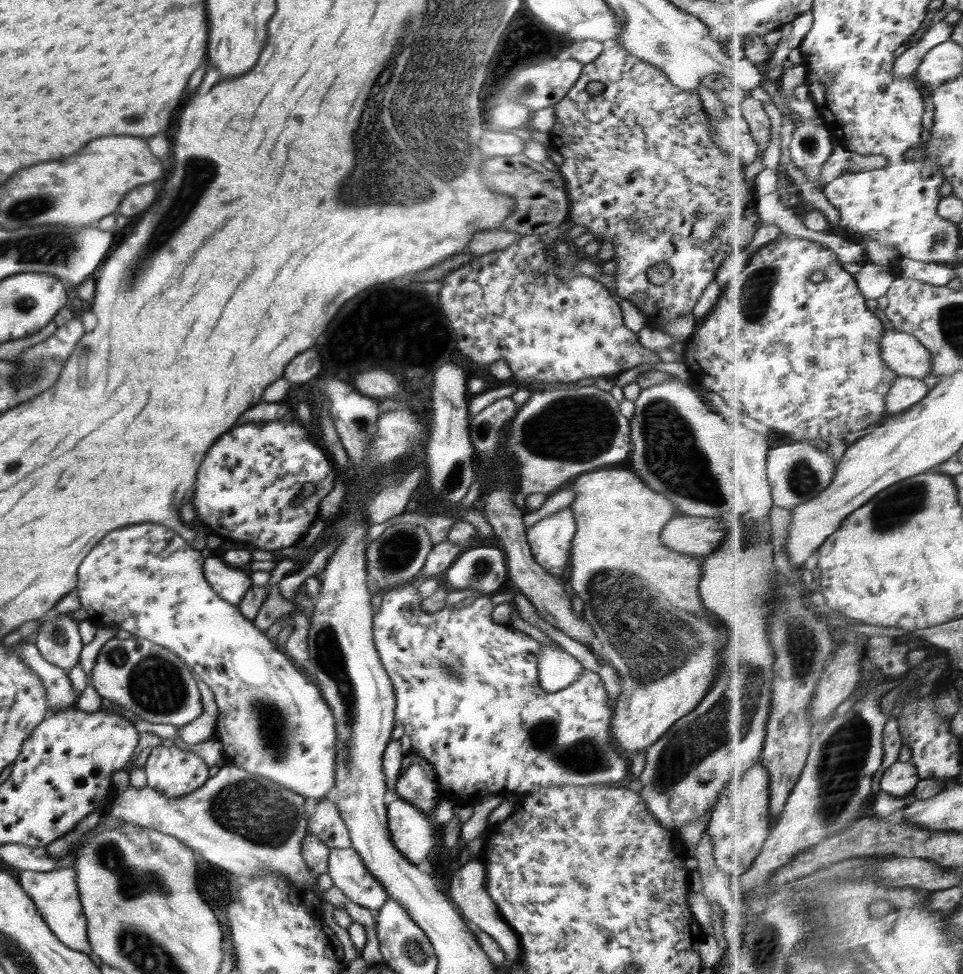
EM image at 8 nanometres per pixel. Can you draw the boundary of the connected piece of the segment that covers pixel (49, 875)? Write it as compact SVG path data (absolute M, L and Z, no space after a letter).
M58 868L48 872L22 870L19 883L24 892L32 898L44 922L62 944L87 955L91 953L91 946L87 939L87 918L80 904L78 888L76 888L76 873L72 868Z

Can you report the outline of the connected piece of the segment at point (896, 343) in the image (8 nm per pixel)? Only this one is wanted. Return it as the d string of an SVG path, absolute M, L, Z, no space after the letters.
M890 329L883 338L884 361L900 376L922 379L934 370L934 353L912 333Z

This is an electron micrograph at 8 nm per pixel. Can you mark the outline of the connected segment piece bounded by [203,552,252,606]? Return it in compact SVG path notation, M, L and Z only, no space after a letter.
M218 552L205 559L203 573L212 590L232 606L238 606L242 602L252 585L250 575L227 565Z

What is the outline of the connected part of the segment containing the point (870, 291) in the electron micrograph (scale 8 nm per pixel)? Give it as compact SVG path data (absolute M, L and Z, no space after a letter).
M866 262L856 277L859 281L860 290L868 299L886 296L897 279L897 276L892 274L889 265L885 266L872 262Z

